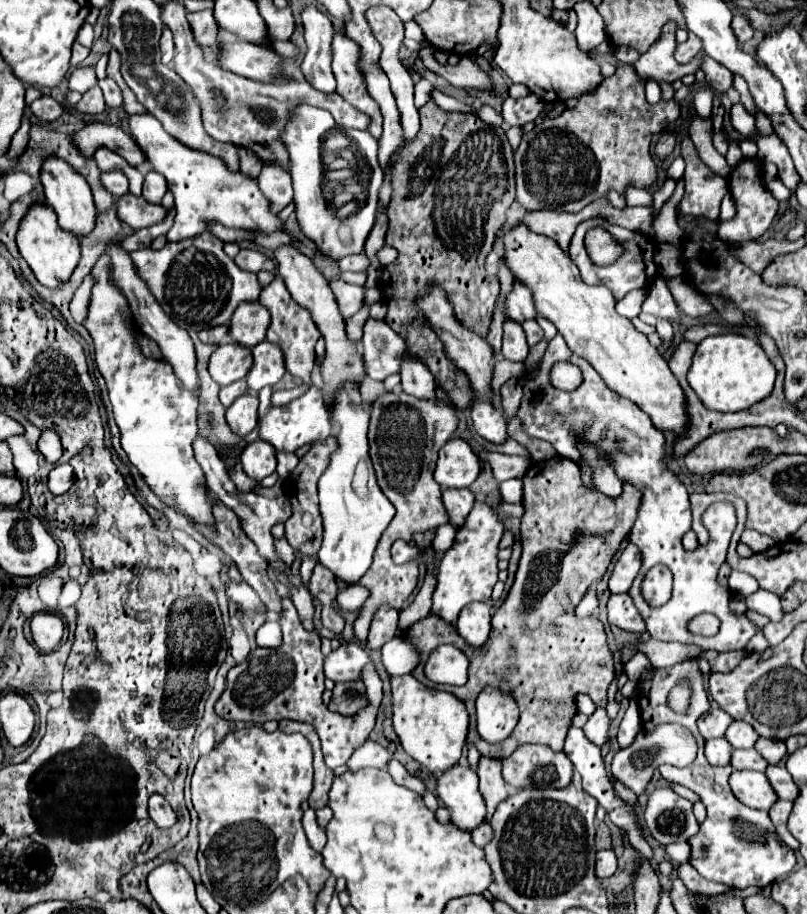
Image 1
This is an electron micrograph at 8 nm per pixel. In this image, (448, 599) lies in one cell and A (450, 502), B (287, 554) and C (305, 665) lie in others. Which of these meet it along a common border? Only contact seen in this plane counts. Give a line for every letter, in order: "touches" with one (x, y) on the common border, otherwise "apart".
A: touches (468, 516)
B: apart
C: apart

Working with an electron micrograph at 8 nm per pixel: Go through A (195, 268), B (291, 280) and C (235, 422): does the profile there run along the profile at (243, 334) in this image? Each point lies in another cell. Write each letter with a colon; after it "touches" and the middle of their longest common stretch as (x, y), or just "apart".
A: touches (238, 306)
B: apart
C: apart

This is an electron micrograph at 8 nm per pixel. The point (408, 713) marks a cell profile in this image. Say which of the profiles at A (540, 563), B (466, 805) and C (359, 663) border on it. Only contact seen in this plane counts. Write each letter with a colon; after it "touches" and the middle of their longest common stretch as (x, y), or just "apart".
A: touches (465, 709)
B: touches (446, 771)
C: apart

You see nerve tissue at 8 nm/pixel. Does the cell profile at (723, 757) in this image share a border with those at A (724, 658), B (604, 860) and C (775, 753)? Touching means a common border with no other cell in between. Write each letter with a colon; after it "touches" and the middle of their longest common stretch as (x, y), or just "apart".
A: apart
B: apart
C: apart

